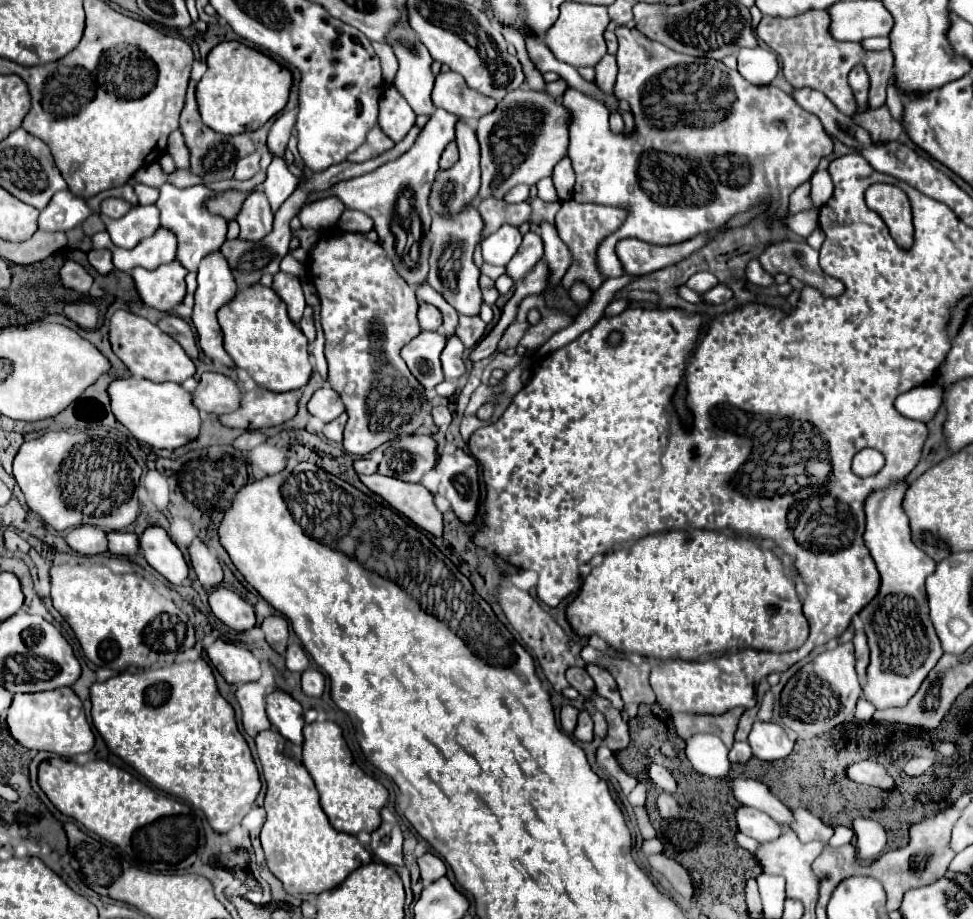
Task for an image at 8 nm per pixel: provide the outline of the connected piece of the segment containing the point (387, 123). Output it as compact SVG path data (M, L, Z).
M389 84L383 92L379 124L393 142L403 140L403 136L415 126L415 112L393 84Z

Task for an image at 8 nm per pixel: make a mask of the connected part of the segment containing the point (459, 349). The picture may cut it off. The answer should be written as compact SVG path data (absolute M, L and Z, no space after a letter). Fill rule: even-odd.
M459 336L449 338L443 354L441 354L441 362L443 362L443 372L445 378L449 380L457 380L459 376L465 374L465 360L463 360L463 352L465 346L463 342L459 342Z

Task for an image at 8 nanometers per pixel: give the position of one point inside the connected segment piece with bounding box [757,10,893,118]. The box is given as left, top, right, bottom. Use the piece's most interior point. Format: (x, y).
(803, 67)

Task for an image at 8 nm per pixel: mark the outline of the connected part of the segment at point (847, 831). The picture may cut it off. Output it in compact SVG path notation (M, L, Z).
M837 826L837 828L835 828L835 834L833 834L831 840L829 840L829 844L831 844L831 846L843 846L843 844L851 842L851 838L853 838L853 830L851 830L851 828Z

